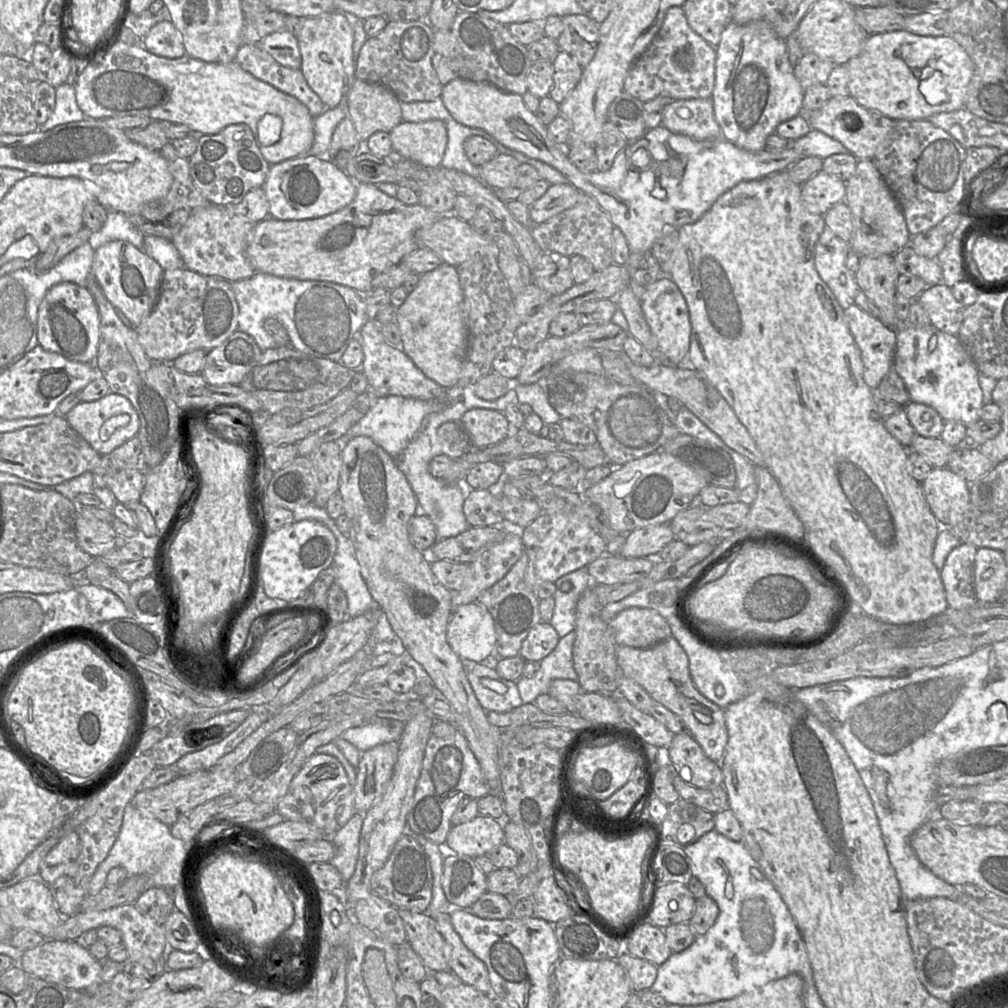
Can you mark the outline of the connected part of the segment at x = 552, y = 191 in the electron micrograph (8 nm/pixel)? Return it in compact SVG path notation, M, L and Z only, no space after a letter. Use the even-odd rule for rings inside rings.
M570 183L551 185L546 193L529 208L532 224L541 224L574 207L581 194L584 193Z

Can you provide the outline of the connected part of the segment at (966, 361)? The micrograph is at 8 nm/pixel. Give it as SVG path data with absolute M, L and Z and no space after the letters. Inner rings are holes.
M904 324L897 330L893 369L904 381L910 400L934 408L944 421L955 420L972 425L980 420L980 410L984 406L983 392L978 380L980 373L958 335L942 332L933 325L914 327Z

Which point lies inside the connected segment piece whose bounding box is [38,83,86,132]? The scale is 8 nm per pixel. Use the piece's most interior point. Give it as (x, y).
(66, 109)

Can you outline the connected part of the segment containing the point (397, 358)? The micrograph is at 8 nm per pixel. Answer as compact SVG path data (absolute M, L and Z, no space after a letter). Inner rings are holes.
M367 319L359 331L364 359L360 369L368 380L368 388L376 397L399 395L421 400L444 399L446 388L428 378L403 351L393 347L383 337L380 324L375 319Z

